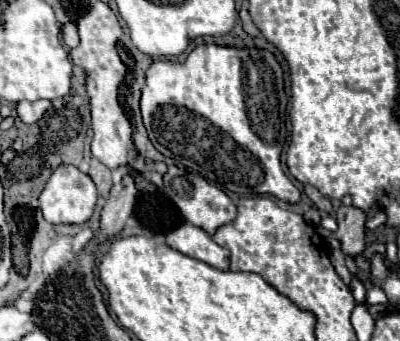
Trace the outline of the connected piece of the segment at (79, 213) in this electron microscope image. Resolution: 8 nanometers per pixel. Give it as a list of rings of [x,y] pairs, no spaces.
[[[59,166],[39,196],[39,208],[45,220],[51,224],[85,224],[93,214],[95,202],[97,190],[93,180],[87,174],[79,172],[75,166]]]

